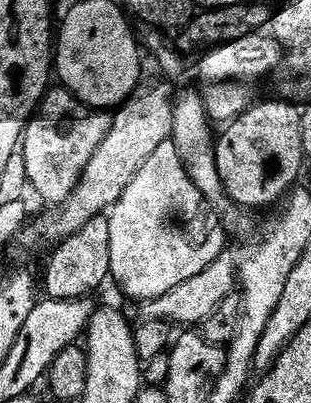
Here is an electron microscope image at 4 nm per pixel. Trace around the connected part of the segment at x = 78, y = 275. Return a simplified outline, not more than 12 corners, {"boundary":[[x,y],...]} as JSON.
{"boundary":[[89,219],[54,246],[47,297],[87,297],[109,271],[109,219]]}

